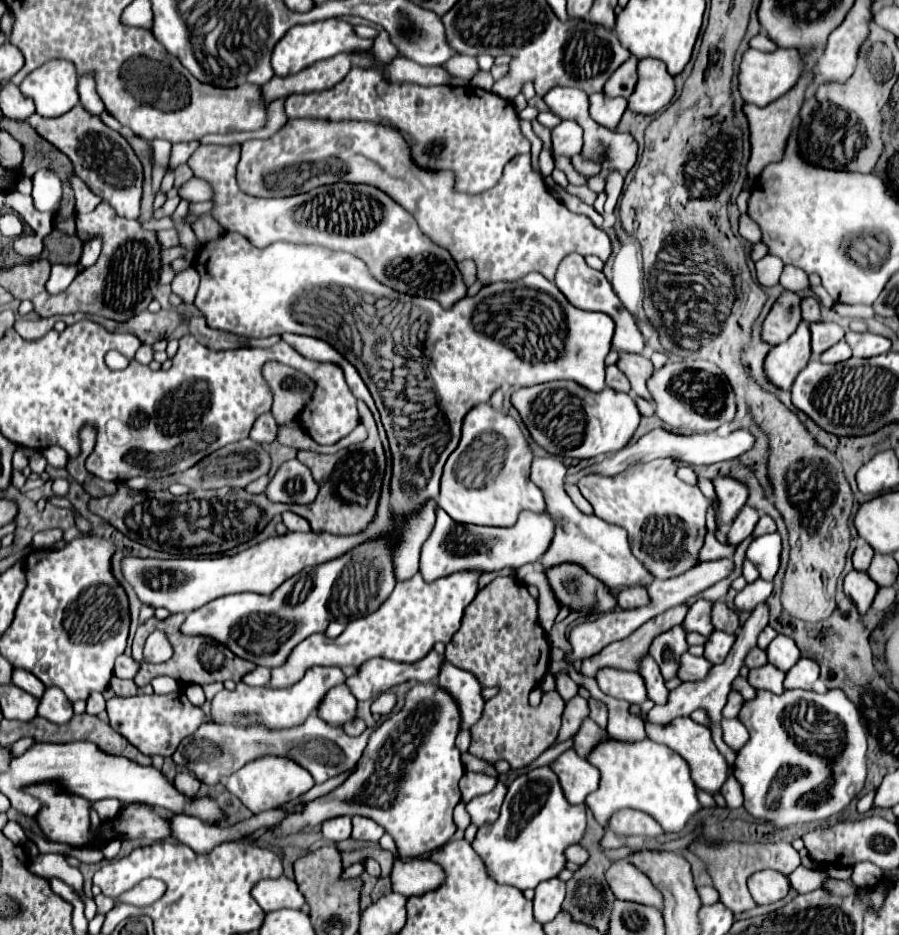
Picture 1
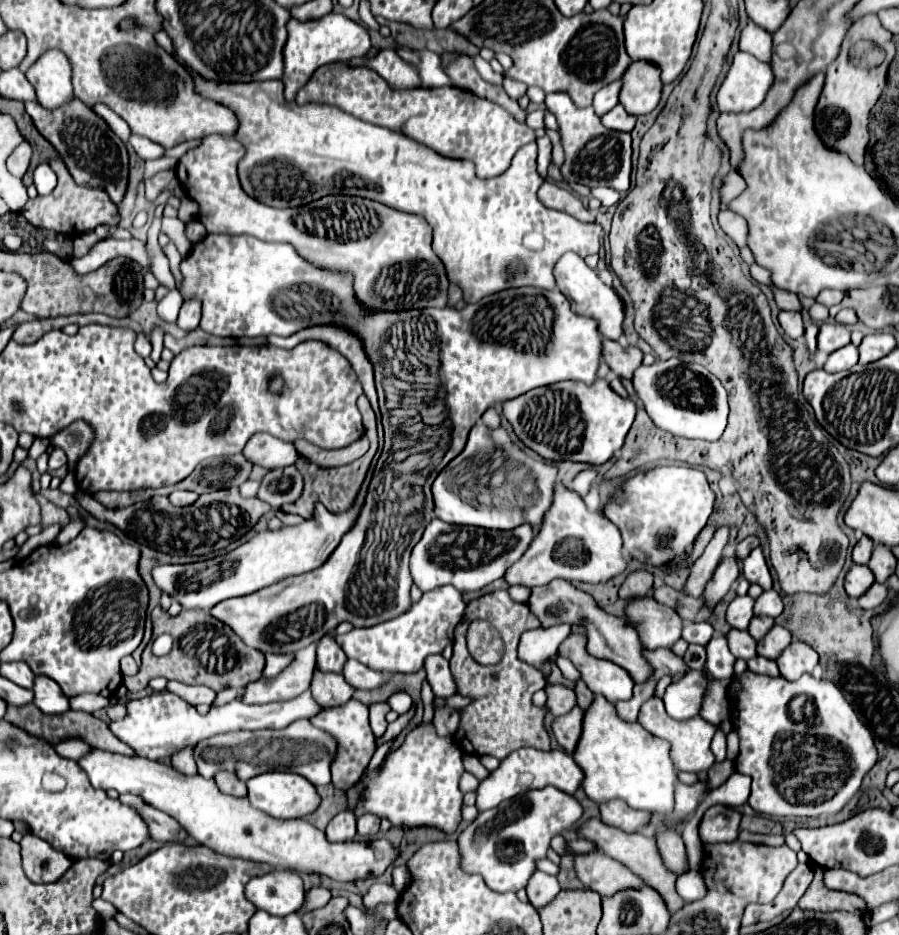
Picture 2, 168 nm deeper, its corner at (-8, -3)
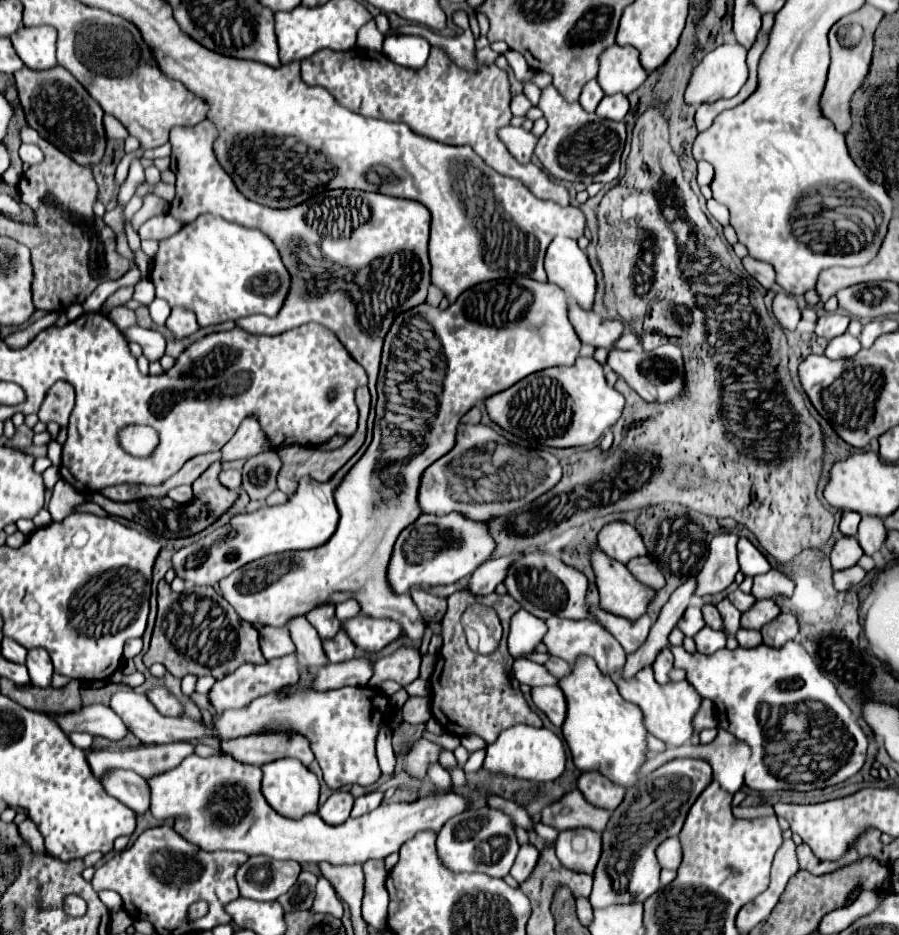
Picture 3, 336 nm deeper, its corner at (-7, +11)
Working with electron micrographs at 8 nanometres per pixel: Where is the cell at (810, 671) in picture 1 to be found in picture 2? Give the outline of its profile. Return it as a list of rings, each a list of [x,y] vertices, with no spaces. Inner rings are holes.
[[[794,640],[782,656],[776,660],[782,676],[790,682],[796,682],[802,674],[812,674],[818,666],[818,654],[804,642]]]

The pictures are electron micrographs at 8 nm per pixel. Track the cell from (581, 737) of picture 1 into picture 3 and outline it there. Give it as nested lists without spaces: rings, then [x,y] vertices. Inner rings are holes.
[[[557,686],[531,688],[531,700],[555,726],[563,724],[563,720],[565,720],[565,698]]]

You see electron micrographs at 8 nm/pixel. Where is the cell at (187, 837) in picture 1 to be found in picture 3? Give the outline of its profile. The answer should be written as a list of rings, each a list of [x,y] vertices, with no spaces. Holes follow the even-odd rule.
[[[109,770],[101,776],[101,784],[109,796],[117,798],[133,812],[141,814],[149,810],[149,786],[139,774],[131,770]]]

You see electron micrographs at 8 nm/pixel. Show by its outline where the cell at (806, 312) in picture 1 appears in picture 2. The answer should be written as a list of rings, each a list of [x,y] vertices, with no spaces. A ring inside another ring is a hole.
[[[774,288],[774,298],[776,298],[776,304],[780,306],[780,310],[794,310],[794,312],[800,312],[802,310],[802,304],[798,300],[798,296],[794,292],[788,292],[788,290],[780,290],[780,288]]]

